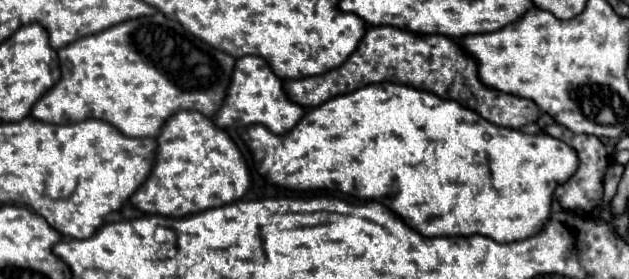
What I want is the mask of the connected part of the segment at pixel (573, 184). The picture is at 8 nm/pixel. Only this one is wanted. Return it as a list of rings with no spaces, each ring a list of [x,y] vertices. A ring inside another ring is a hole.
[[[553,124],[553,126],[547,126],[545,128],[547,134],[551,134],[553,138],[559,138],[563,142],[567,142],[569,146],[573,146],[579,154],[579,170],[575,172],[575,176],[565,182],[563,186],[559,186],[555,190],[555,198],[559,200],[559,204],[565,208],[565,210],[575,210],[575,212],[589,212],[593,210],[601,198],[603,198],[603,176],[605,176],[605,170],[609,166],[607,160],[611,160],[611,156],[607,154],[605,146],[601,144],[601,140],[597,136],[587,136],[587,134],[573,134],[571,130],[567,130],[565,126],[561,124]]]

